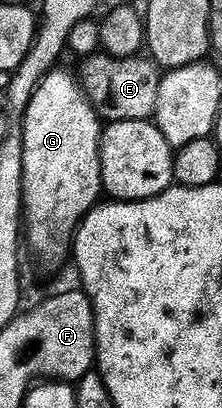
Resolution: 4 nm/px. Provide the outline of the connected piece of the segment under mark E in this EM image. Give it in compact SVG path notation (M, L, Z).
M99 52L86 57L82 64L79 82L102 121L152 121L156 117L163 72L152 59L141 54L131 57L113 57Z

